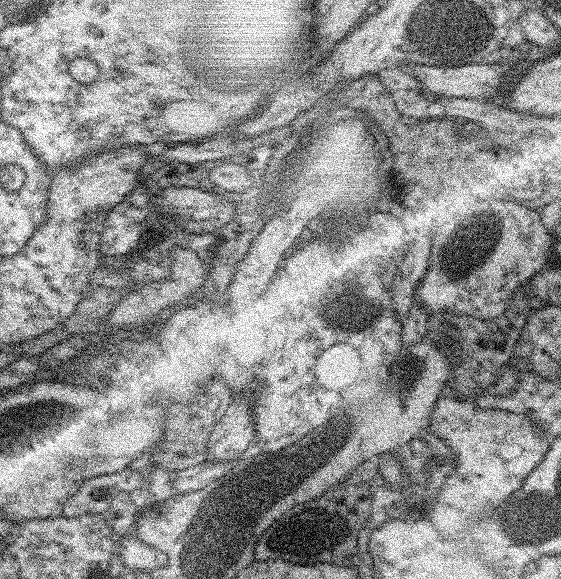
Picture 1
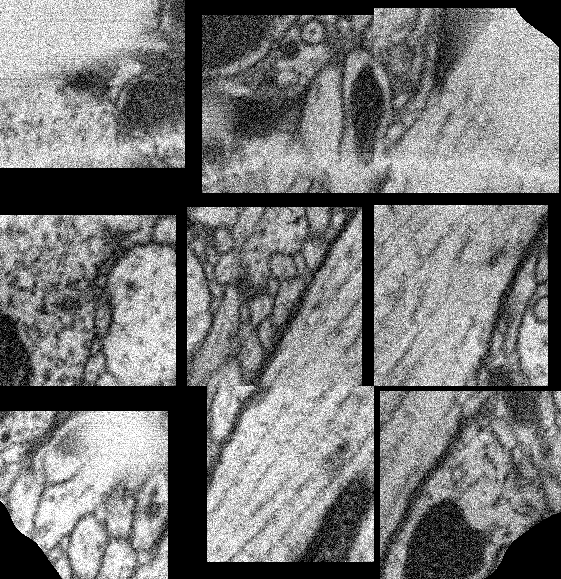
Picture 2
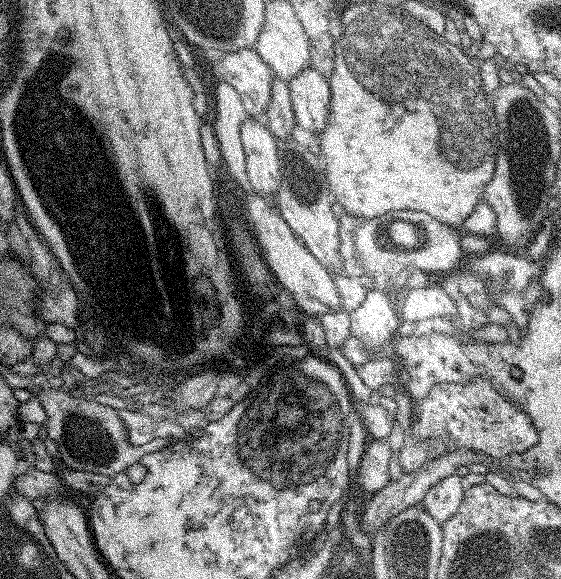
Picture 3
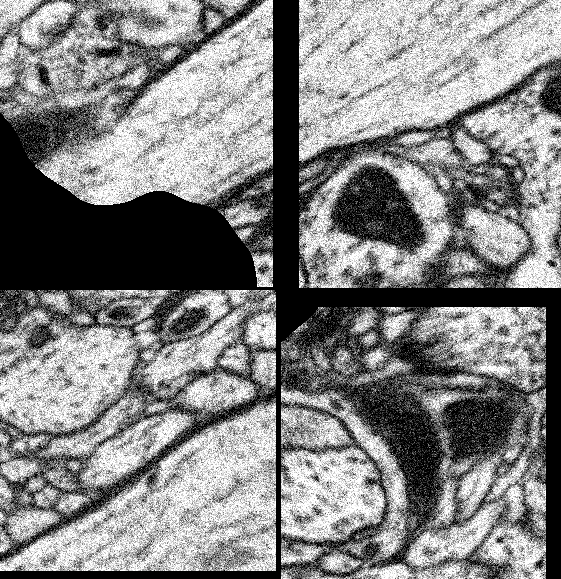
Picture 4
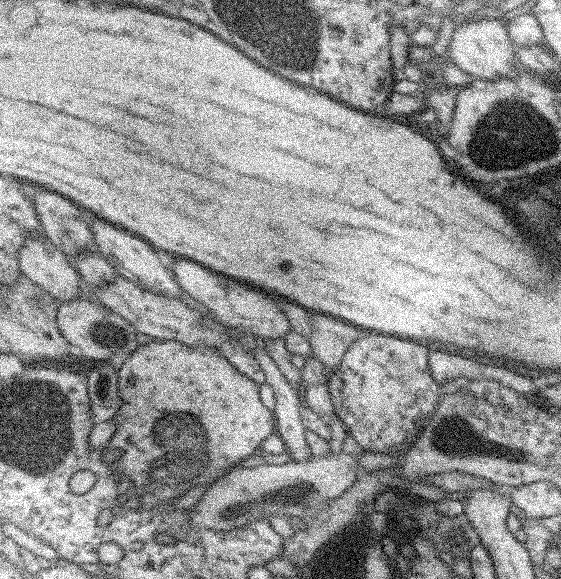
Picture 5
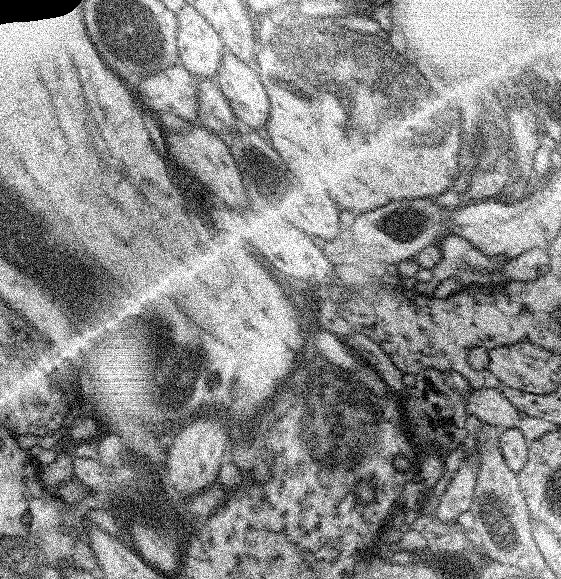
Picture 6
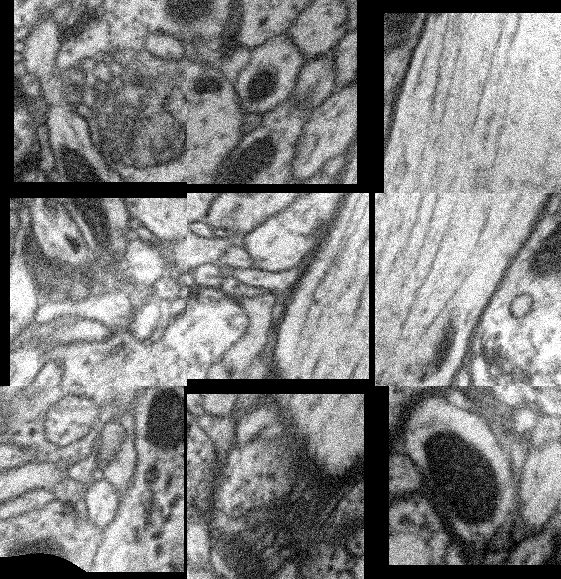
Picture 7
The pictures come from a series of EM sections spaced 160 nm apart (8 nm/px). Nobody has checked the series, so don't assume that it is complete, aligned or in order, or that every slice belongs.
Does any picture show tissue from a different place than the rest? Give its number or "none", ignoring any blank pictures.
1

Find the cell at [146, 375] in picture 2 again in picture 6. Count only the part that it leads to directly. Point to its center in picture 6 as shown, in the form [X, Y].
[357, 128]

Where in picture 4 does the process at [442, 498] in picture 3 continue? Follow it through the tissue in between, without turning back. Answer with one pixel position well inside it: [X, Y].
[44, 24]

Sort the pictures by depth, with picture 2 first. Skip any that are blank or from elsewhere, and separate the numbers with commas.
2, 4, 5, 7, 6, 3

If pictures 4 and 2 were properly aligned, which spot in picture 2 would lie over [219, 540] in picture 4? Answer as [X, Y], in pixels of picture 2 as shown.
[318, 457]

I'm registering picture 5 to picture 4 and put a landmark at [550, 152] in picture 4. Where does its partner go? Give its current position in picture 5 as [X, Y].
[354, 33]

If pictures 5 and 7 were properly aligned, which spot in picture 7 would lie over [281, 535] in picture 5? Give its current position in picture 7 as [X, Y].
[68, 237]

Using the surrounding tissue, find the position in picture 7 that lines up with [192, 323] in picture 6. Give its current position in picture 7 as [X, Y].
[394, 309]

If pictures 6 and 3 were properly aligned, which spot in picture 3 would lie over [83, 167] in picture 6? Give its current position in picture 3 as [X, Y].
[131, 107]

